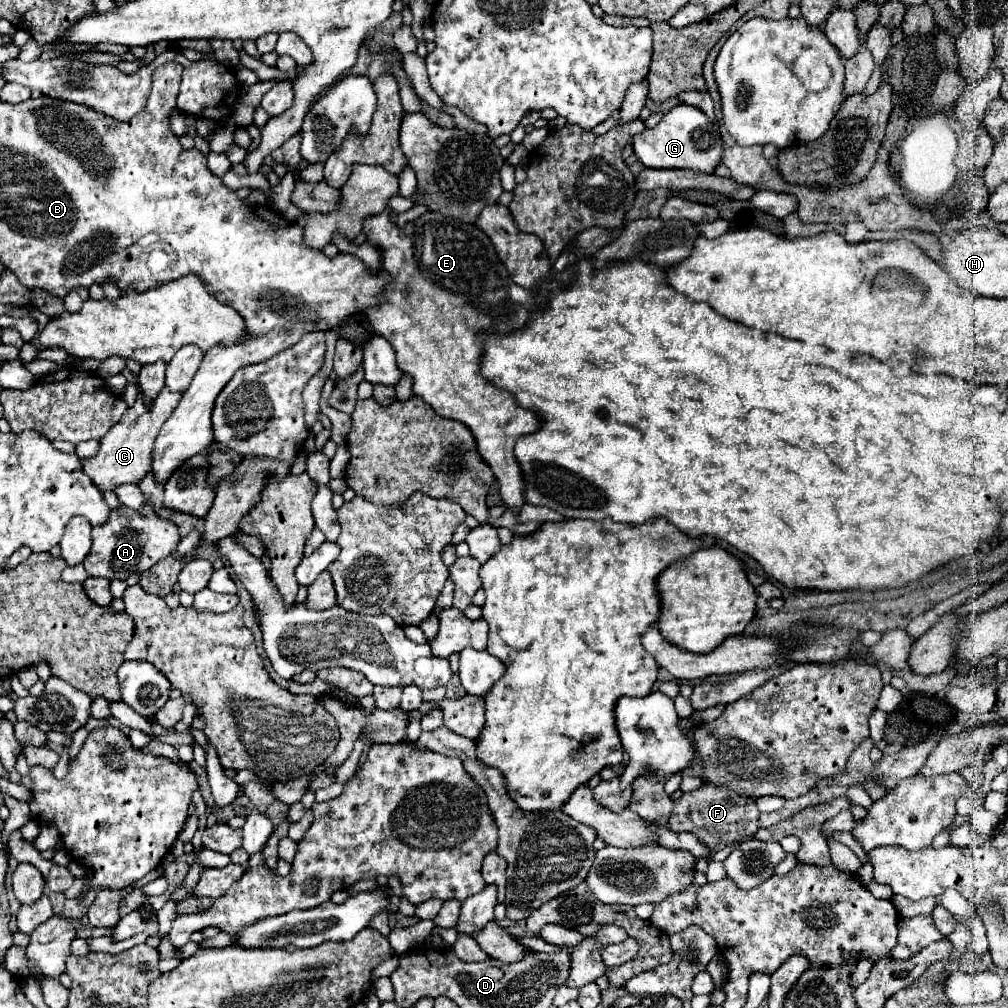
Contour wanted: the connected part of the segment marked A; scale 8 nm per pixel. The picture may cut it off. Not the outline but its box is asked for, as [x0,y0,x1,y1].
[84,505,178,579]

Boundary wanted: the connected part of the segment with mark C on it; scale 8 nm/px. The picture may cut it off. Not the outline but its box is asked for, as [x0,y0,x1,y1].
[80,387,182,493]

